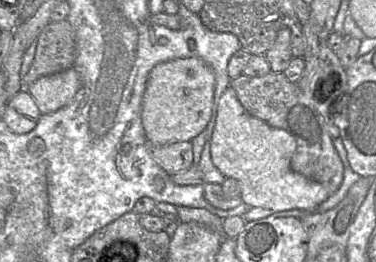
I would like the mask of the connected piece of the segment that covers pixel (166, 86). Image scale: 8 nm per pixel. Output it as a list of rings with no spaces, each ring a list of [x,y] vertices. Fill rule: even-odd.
[[[198,57],[157,64],[149,73],[142,99],[141,120],[150,145],[164,146],[192,141],[203,132],[212,116],[215,76]]]

